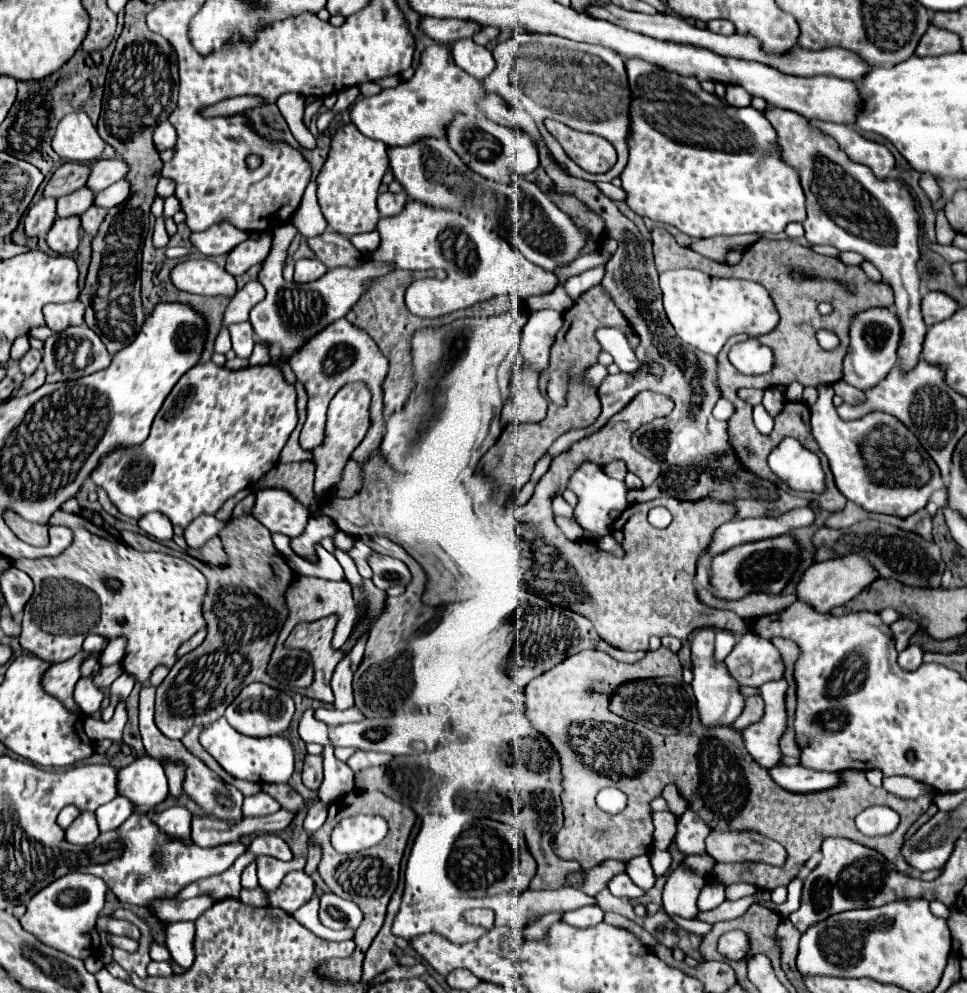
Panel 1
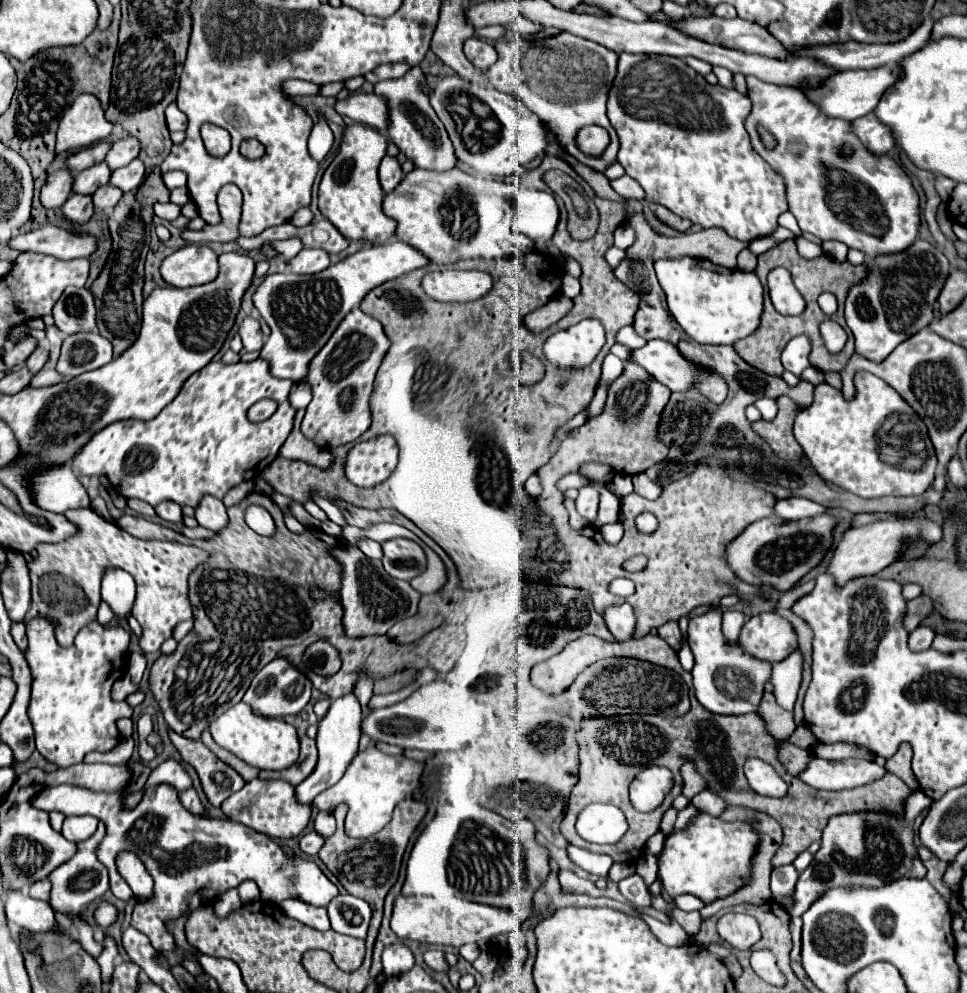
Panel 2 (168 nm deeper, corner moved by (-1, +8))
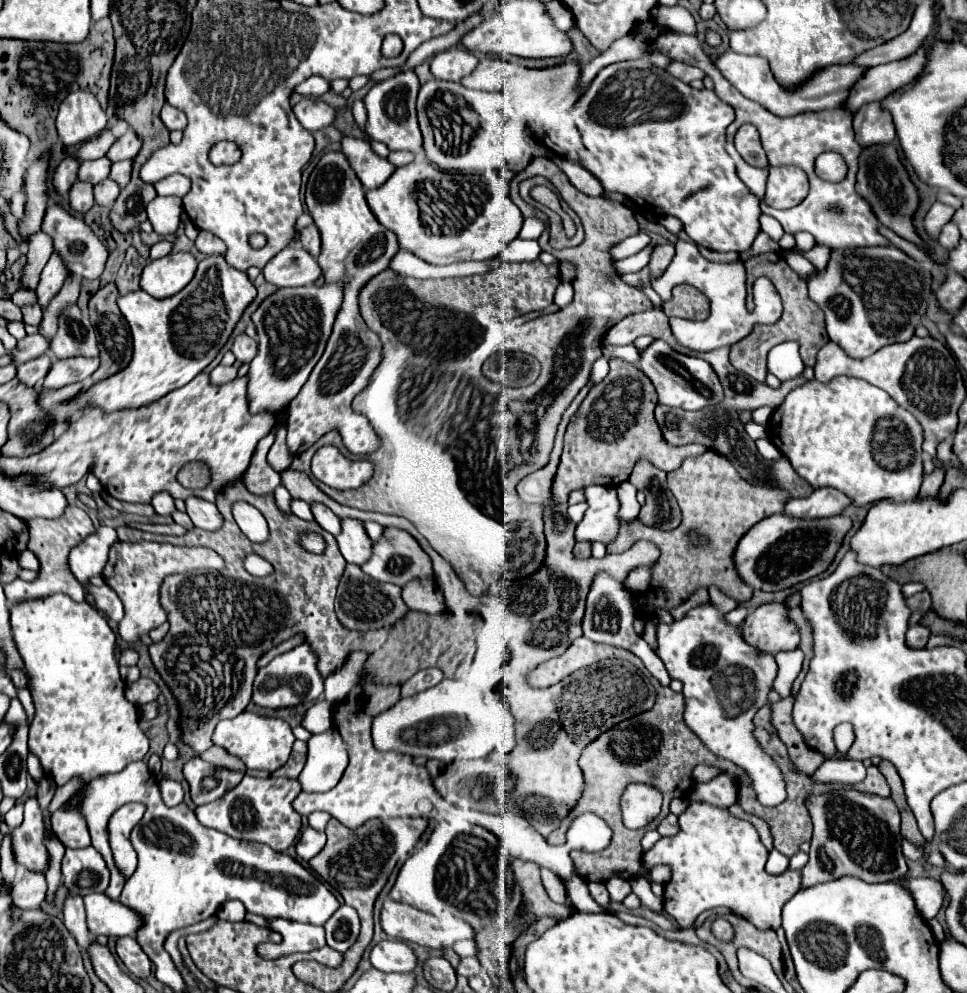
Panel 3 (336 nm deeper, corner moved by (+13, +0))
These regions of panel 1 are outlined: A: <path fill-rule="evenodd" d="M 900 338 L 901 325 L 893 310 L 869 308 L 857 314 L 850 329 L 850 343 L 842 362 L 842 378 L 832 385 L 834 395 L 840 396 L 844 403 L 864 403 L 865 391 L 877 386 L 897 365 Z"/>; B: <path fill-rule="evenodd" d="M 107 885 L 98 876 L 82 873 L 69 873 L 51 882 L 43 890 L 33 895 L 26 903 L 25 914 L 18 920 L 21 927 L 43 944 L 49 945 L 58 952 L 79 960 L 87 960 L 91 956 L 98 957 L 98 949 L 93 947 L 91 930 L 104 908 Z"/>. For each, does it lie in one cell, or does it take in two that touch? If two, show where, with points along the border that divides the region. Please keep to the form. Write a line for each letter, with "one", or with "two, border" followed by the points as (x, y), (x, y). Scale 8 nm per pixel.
A: two, border (841, 378), (853, 385), (864, 393)
B: one

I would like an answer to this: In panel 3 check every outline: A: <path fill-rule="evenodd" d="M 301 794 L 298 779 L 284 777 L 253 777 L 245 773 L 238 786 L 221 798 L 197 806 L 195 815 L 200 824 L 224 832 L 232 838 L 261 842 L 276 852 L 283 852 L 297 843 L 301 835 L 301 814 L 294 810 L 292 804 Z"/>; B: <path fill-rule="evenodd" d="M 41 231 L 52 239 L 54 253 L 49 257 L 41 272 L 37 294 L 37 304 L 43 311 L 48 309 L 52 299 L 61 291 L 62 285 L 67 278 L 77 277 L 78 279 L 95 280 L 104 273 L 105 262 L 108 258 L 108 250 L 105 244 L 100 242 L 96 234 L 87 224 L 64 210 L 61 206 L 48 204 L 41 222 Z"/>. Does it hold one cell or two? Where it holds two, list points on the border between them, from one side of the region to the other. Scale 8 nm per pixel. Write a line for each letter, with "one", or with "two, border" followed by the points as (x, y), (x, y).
A: one
B: two, border (54, 252), (58, 254), (70, 275)

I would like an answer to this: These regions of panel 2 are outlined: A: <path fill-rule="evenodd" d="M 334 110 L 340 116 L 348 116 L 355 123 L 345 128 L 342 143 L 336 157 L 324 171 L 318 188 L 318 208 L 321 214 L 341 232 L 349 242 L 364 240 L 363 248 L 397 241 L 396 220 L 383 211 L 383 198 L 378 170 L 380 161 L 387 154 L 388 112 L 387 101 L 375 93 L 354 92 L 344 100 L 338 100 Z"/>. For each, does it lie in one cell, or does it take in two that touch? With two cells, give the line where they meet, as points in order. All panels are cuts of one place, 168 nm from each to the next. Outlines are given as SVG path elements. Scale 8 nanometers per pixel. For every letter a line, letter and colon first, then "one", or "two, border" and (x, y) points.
A: two, border (355, 123), (361, 122), (373, 126), (385, 134)

